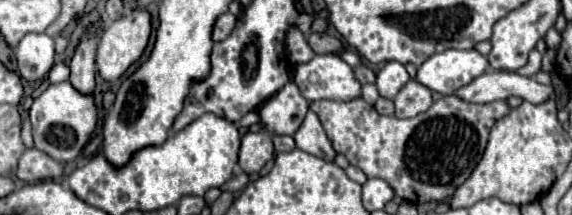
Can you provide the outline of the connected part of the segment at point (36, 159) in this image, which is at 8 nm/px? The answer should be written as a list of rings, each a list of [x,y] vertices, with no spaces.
[[[36,147],[26,149],[18,161],[18,179],[32,183],[32,181],[42,181],[42,179],[56,179],[64,173],[64,165],[44,151],[38,151]]]

